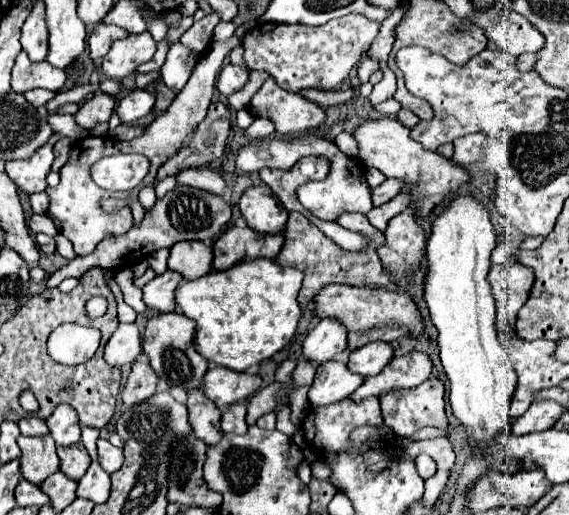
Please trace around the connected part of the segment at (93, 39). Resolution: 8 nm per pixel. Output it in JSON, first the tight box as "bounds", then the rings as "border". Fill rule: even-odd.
{"bounds":[88,23,128,61],"border":[[[98,23],[98,25],[94,27],[94,31],[92,31],[90,39],[88,39],[90,57],[92,57],[94,61],[102,59],[102,57],[108,53],[108,49],[110,49],[112,41],[122,39],[122,37],[126,37],[126,35],[128,35],[128,33],[126,33],[122,27],[106,25],[106,23]]]}

